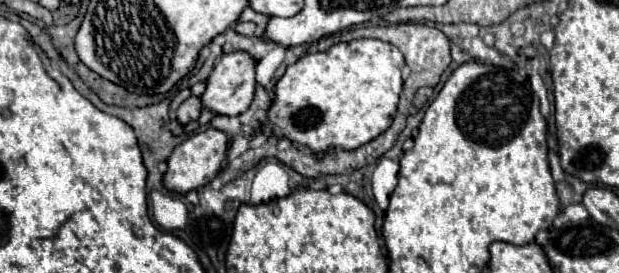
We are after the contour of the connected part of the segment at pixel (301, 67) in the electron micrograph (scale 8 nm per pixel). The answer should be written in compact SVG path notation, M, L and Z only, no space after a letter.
M355 39L323 53L305 55L277 81L275 103L265 125L273 129L273 135L301 143L315 155L333 147L357 149L389 129L403 87L403 65L401 51L379 39Z

